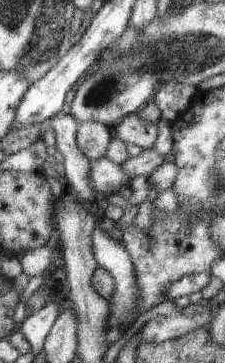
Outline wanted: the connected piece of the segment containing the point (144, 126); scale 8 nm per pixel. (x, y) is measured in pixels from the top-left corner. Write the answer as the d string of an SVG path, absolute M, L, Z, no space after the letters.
M133 113L120 119L113 129L113 136L126 145L137 145L143 150L153 149L157 140L157 125Z

